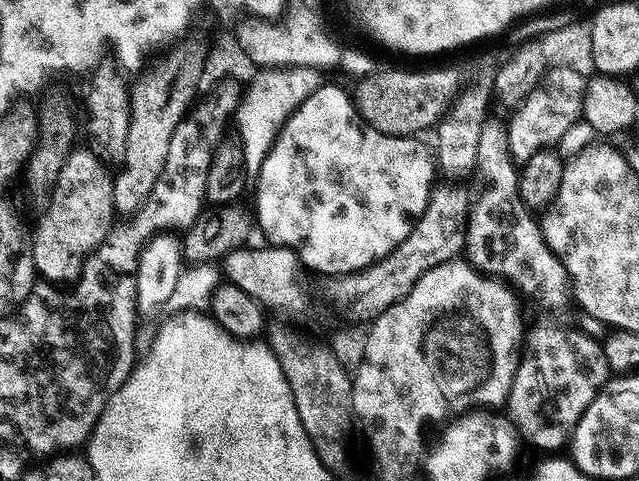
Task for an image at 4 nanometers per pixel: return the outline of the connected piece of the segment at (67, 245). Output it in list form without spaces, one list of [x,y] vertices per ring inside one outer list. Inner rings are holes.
[[[76,148],[65,160],[61,176],[45,203],[47,214],[33,226],[35,273],[52,284],[71,284],[83,270],[87,256],[100,246],[116,221],[113,174],[94,149]]]

